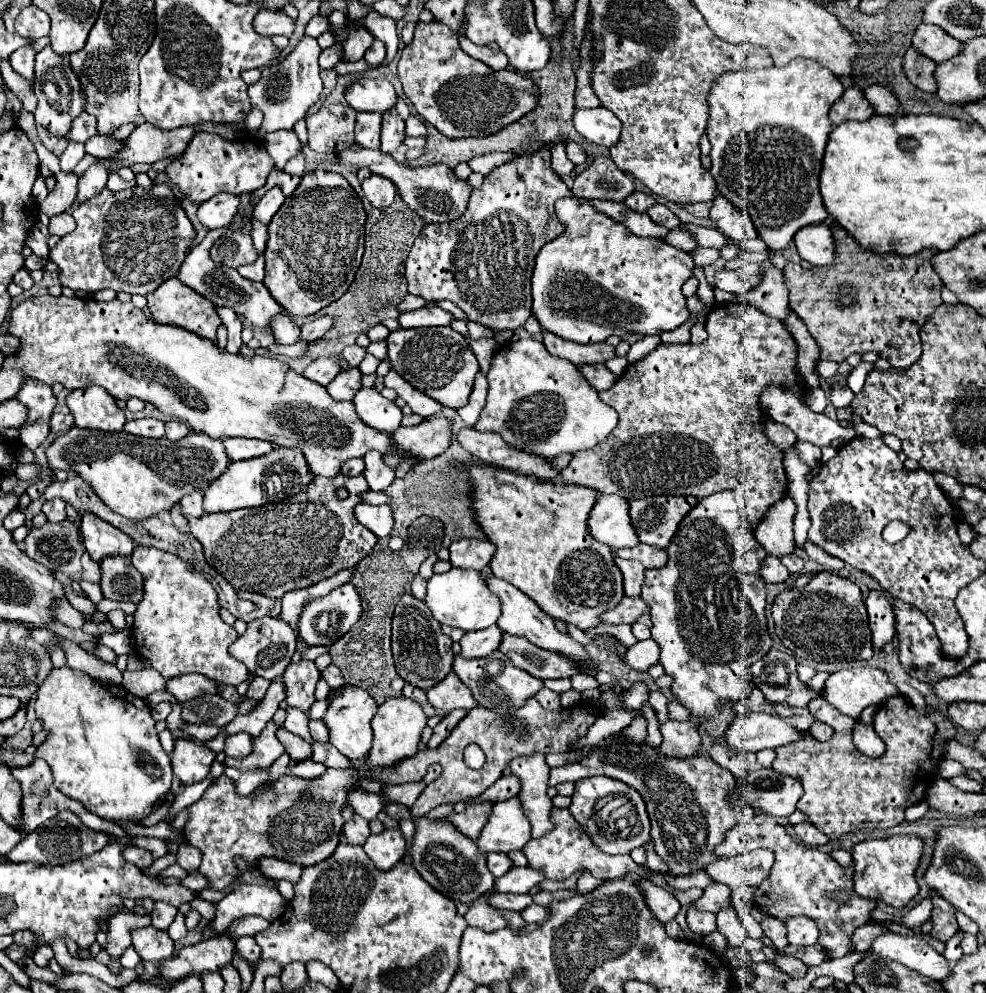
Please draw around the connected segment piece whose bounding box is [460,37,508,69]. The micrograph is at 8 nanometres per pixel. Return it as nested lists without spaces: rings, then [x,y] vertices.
[[[460,37],[460,47],[464,49],[464,53],[468,53],[470,57],[486,63],[492,69],[506,69],[508,67],[508,57],[502,51],[494,51],[492,47],[480,47],[474,45],[472,41],[468,41],[466,37]]]

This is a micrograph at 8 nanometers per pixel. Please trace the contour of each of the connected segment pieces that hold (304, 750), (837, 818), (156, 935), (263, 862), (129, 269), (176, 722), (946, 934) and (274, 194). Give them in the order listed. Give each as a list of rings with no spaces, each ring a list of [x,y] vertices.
[[[280,727],[280,733],[276,733],[276,735],[280,737],[280,743],[286,747],[286,753],[292,757],[292,761],[300,763],[300,761],[306,761],[312,757],[312,743],[286,731],[284,727]]]
[[[896,695],[886,699],[876,711],[874,729],[886,743],[886,751],[882,757],[872,759],[854,747],[852,719],[828,705],[824,697],[812,699],[808,711],[828,723],[834,735],[828,741],[801,739],[776,747],[772,769],[800,777],[804,795],[798,801],[798,809],[832,841],[846,833],[876,827],[888,829],[902,823],[906,807],[926,799],[926,789],[936,779],[938,763],[944,759],[946,743],[956,735],[956,725],[938,709],[926,707],[928,715],[924,715],[904,695]]]
[[[144,927],[144,929],[132,931],[132,946],[142,957],[142,961],[158,963],[158,961],[170,959],[174,955],[174,941],[166,933],[160,933],[154,927]]]
[[[262,857],[258,861],[258,869],[272,877],[272,879],[288,879],[290,883],[294,883],[296,879],[300,879],[300,873],[302,873],[302,867],[296,865],[296,863],[290,863],[286,859],[278,859],[278,857]]]
[[[154,183],[150,189],[142,189],[138,185],[112,193],[104,189],[100,195],[80,203],[72,217],[76,219],[76,229],[64,235],[58,245],[50,251],[50,259],[62,269],[60,283],[74,291],[96,293],[102,289],[126,291],[130,295],[146,295],[154,291],[160,283],[176,277],[180,265],[184,263],[192,241],[196,239],[196,229],[186,217],[186,211],[176,201],[172,187],[166,183]]]
[[[171,703],[172,711],[168,715],[167,724],[168,728],[171,731],[181,729],[184,725],[188,724],[181,718],[181,704],[173,704]]]
[[[938,895],[932,897],[932,903],[934,903],[934,909],[932,909],[934,927],[932,927],[930,935],[936,937],[938,941],[946,943],[950,937],[954,937],[960,931],[960,927],[956,923],[956,909]]]
[[[272,187],[266,191],[266,195],[258,201],[256,209],[254,209],[254,215],[256,219],[260,219],[262,223],[268,225],[268,221],[274,217],[274,213],[280,209],[280,205],[284,203],[284,193],[280,187]]]

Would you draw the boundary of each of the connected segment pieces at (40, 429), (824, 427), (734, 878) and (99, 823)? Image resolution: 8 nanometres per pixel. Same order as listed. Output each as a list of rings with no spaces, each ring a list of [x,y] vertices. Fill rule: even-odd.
[[[28,379],[24,381],[16,399],[28,409],[26,423],[20,427],[20,443],[34,451],[48,435],[50,417],[56,407],[56,397],[52,395],[52,387]]]
[[[770,385],[762,395],[760,395],[760,403],[764,407],[764,413],[768,417],[772,417],[776,423],[784,423],[786,427],[790,427],[798,439],[802,441],[810,441],[818,447],[826,447],[830,445],[832,441],[840,439],[840,441],[850,441],[852,437],[856,437],[856,431],[854,427],[842,427],[838,425],[838,421],[834,419],[828,419],[826,415],[818,415],[814,413],[802,395],[794,395],[788,387],[782,387],[782,385]]]
[[[758,849],[758,851],[750,851],[750,853],[746,853],[746,855],[736,855],[736,857],[732,857],[732,859],[718,859],[718,861],[714,861],[714,863],[710,863],[710,865],[706,867],[708,875],[710,875],[714,881],[720,881],[720,883],[724,883],[724,885],[730,887],[732,893],[731,902],[734,905],[734,909],[736,909],[740,921],[744,923],[749,937],[753,939],[761,940],[764,933],[761,925],[756,922],[750,914],[752,909],[752,889],[768,875],[768,869],[770,869],[772,861],[774,861],[774,853],[772,853],[772,851],[768,851],[768,849]]]
[[[36,757],[30,765],[20,767],[20,769],[18,769],[18,767],[12,769],[12,775],[20,781],[22,793],[24,793],[24,797],[22,797],[24,831],[34,831],[34,829],[38,829],[40,823],[44,823],[44,821],[56,817],[56,813],[60,813],[60,811],[64,811],[64,809],[70,809],[72,813],[76,813],[76,815],[78,815],[90,829],[94,829],[94,831],[106,831],[106,833],[114,833],[114,835],[118,835],[118,837],[130,837],[120,825],[110,823],[110,821],[104,821],[104,819],[100,819],[98,815],[86,811],[86,809],[80,805],[80,801],[70,799],[70,797],[64,797],[64,795],[52,785],[52,773],[50,773],[50,769],[48,769],[48,765],[46,765],[44,759],[38,759],[38,757]]]

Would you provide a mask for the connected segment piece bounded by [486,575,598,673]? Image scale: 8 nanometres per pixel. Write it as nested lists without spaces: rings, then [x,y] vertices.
[[[486,575],[486,581],[490,585],[492,591],[496,591],[496,595],[500,597],[502,601],[502,615],[498,619],[498,627],[506,633],[512,633],[512,635],[518,635],[518,637],[526,637],[530,643],[534,643],[536,647],[540,649],[546,649],[546,651],[552,651],[552,653],[560,653],[564,657],[568,657],[580,671],[584,673],[594,673],[598,671],[598,663],[596,659],[584,649],[584,645],[580,645],[578,641],[574,641],[568,633],[560,633],[556,627],[554,627],[554,621],[552,617],[548,617],[544,611],[540,611],[540,607],[528,597],[524,595],[520,589],[516,589],[514,585],[510,585],[508,581],[504,579],[498,579],[494,575]]]

